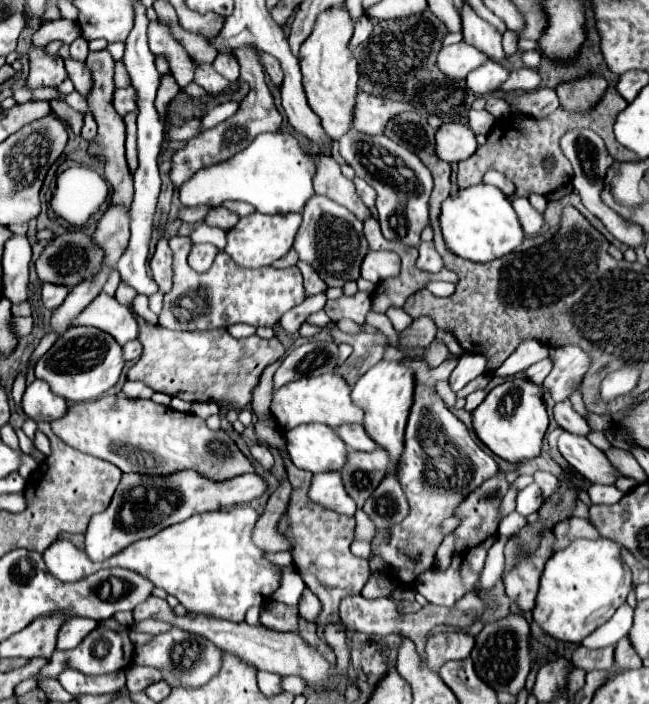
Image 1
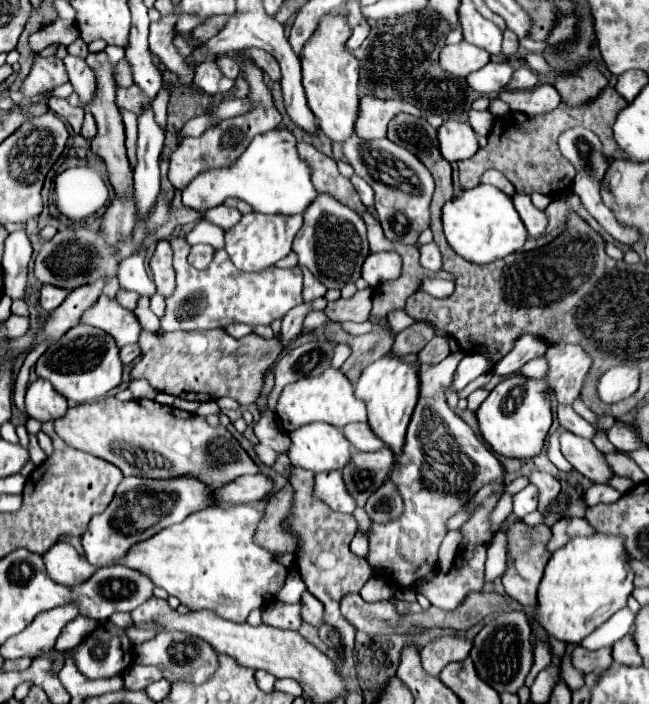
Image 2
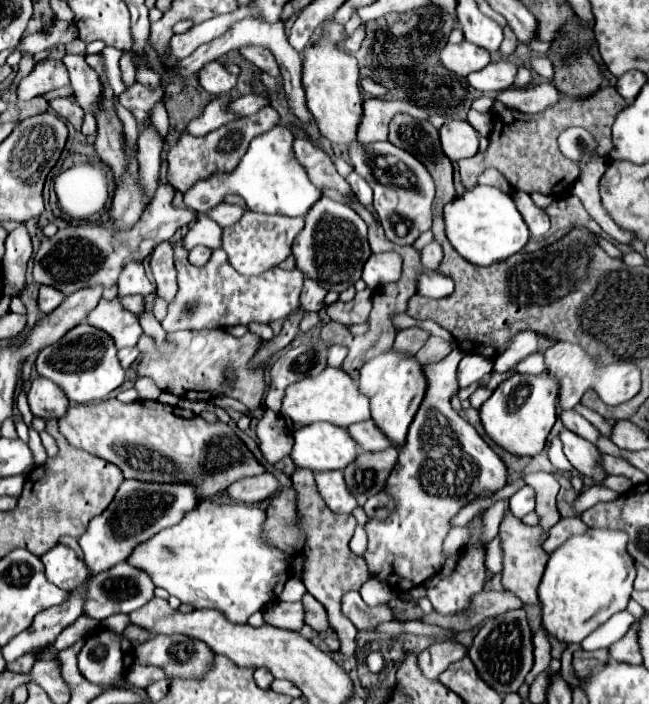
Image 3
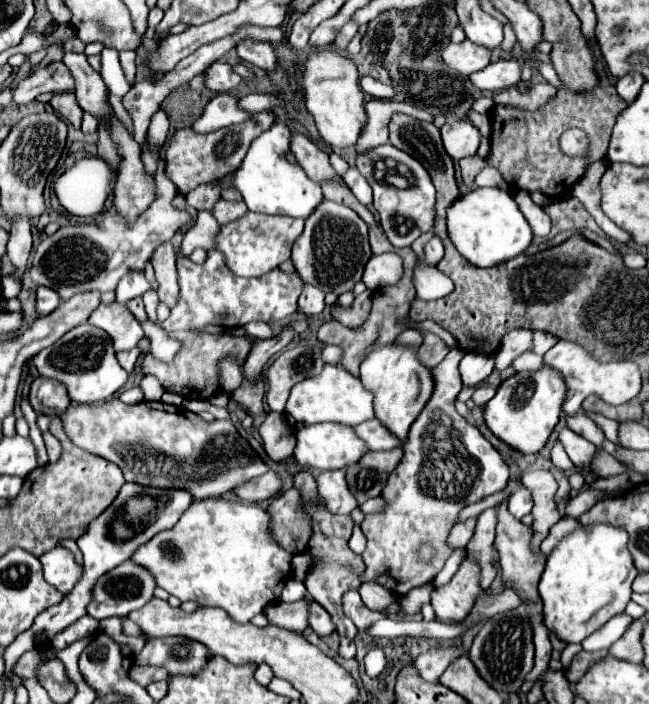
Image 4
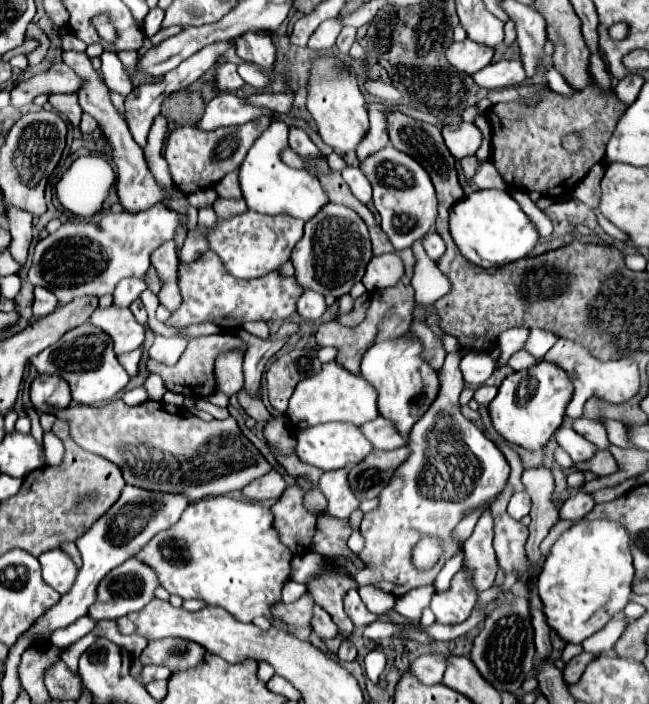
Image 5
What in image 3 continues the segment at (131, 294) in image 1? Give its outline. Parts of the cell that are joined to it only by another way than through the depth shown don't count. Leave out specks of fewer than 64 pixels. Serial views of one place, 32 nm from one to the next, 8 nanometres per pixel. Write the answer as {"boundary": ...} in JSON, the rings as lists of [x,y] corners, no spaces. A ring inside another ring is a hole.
{"boundary":[[[134,295],[134,296],[126,296],[124,298],[119,298],[121,304],[127,310],[134,313],[136,316],[140,316],[143,312],[143,296]]]}

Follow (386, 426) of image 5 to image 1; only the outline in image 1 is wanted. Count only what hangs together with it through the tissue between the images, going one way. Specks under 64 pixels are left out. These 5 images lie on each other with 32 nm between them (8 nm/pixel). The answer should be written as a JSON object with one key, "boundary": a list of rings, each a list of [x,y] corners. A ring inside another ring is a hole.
{"boundary":[[[344,424],[338,428],[340,438],[346,440],[346,444],[352,450],[362,450],[362,452],[372,452],[378,448],[378,444],[368,436],[364,424]]]}

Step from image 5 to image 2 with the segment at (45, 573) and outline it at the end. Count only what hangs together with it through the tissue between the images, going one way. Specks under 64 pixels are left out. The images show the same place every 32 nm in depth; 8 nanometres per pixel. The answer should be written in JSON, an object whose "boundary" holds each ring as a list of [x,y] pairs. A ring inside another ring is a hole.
{"boundary":[[[56,542],[44,556],[42,556],[44,564],[46,564],[46,572],[48,576],[62,586],[78,586],[84,580],[88,580],[96,568],[92,568],[84,556],[78,556],[78,552],[66,544],[66,542]]]}

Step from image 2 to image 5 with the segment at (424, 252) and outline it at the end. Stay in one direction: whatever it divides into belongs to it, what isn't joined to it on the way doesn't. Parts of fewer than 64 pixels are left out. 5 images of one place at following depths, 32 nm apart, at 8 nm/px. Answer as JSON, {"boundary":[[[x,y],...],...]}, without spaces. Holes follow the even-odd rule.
{"boundary":[[[430,230],[430,232],[424,236],[422,244],[424,244],[426,254],[428,254],[434,262],[436,262],[436,260],[444,254],[444,250],[446,250],[446,244],[444,244],[444,240],[438,236],[436,230]]]}

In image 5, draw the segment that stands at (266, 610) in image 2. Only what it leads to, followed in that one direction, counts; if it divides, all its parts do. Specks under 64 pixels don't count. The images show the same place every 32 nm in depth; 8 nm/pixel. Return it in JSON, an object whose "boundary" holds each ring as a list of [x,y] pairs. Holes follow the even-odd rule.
{"boundary":[[[306,592],[300,600],[296,600],[292,604],[280,604],[280,608],[276,608],[276,612],[280,612],[280,620],[286,620],[286,624],[308,626],[314,606],[316,606],[314,598]]]}

